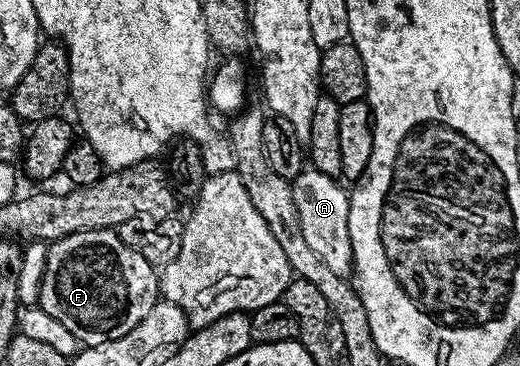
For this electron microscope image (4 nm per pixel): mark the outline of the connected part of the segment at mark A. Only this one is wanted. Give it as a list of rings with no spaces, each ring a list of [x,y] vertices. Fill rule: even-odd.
[[[314,168],[302,170],[298,178],[292,179],[291,185],[295,208],[299,212],[299,224],[303,228],[307,245],[326,262],[327,268],[331,268],[335,276],[348,279],[353,273],[353,249],[349,231],[350,191],[338,179]]]

